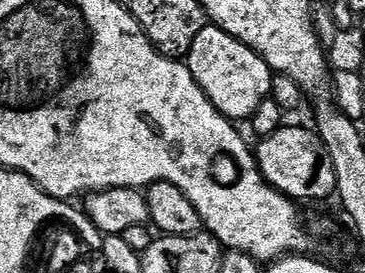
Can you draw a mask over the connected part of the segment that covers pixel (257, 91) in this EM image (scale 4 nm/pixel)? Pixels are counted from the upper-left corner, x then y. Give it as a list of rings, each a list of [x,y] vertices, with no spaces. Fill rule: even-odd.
[[[211,24],[198,32],[188,53],[186,65],[210,104],[214,104],[218,113],[229,120],[251,119],[258,104],[262,104],[262,100],[269,98],[272,93],[274,71],[253,50],[246,48],[246,44],[234,40],[234,36]]]

